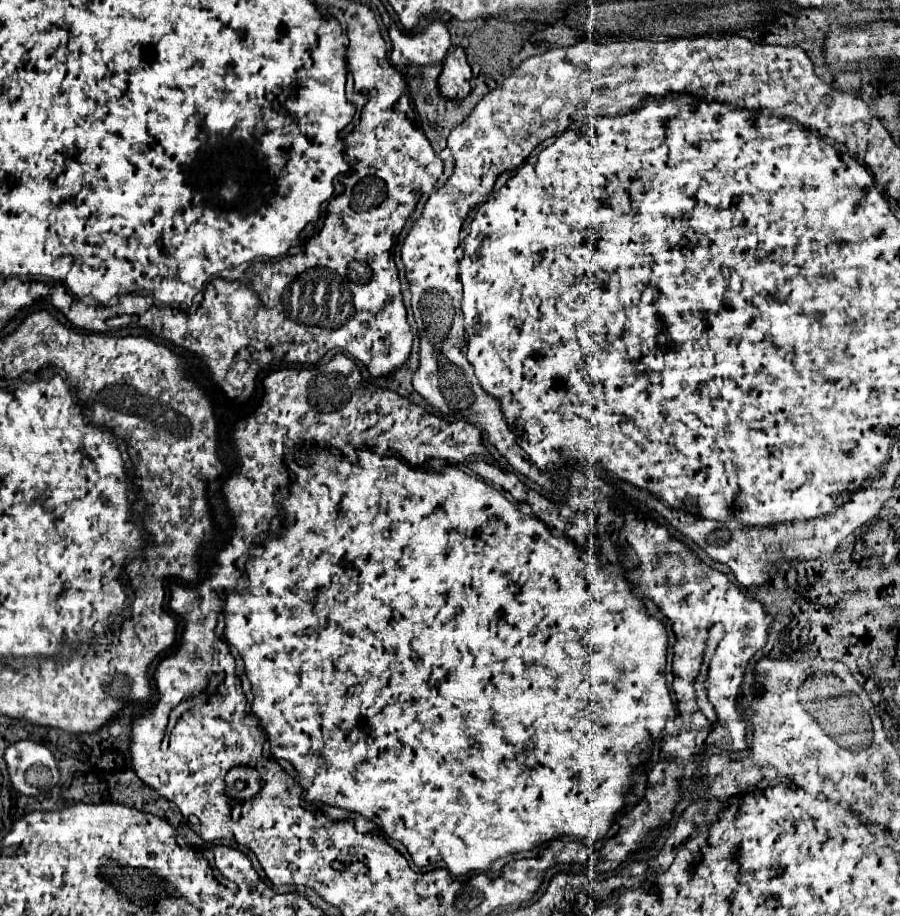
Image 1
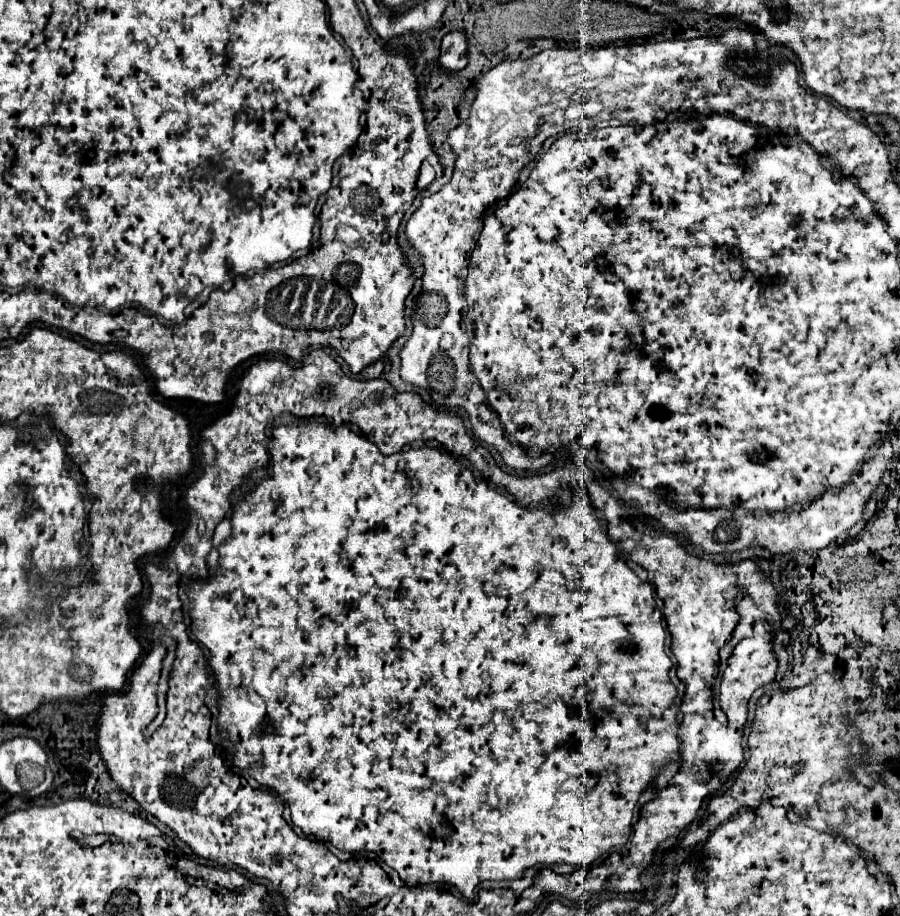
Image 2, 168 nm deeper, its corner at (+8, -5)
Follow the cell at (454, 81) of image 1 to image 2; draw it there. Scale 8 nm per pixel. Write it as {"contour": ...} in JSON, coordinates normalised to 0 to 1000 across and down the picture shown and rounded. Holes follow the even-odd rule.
{"contour":[[[500,35],[491,41],[491,50],[489,50],[489,74],[498,81],[504,81],[509,76],[513,76],[520,68],[518,61],[518,41],[513,35]]]}

